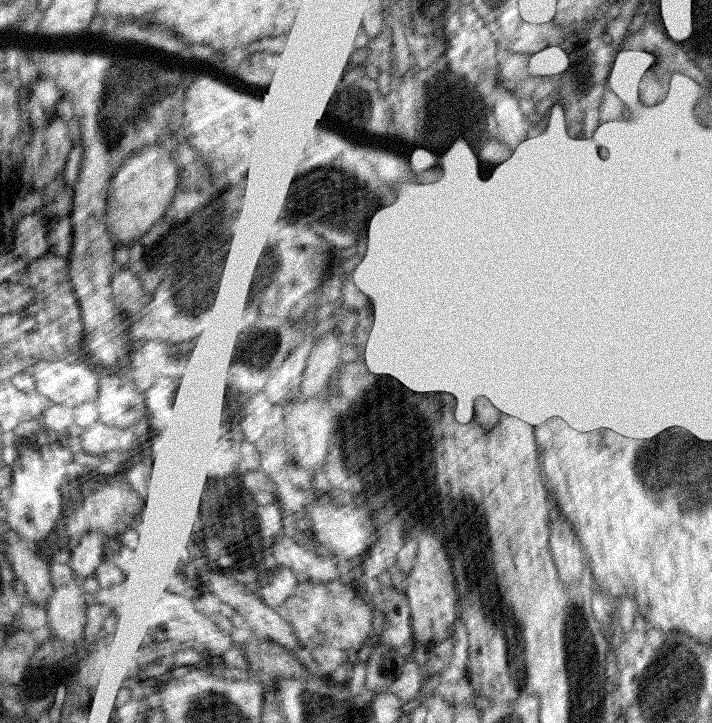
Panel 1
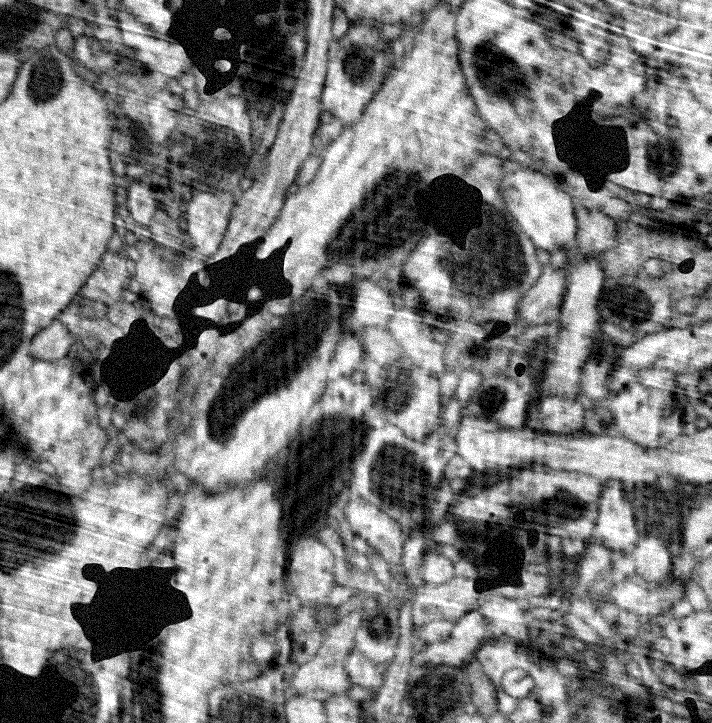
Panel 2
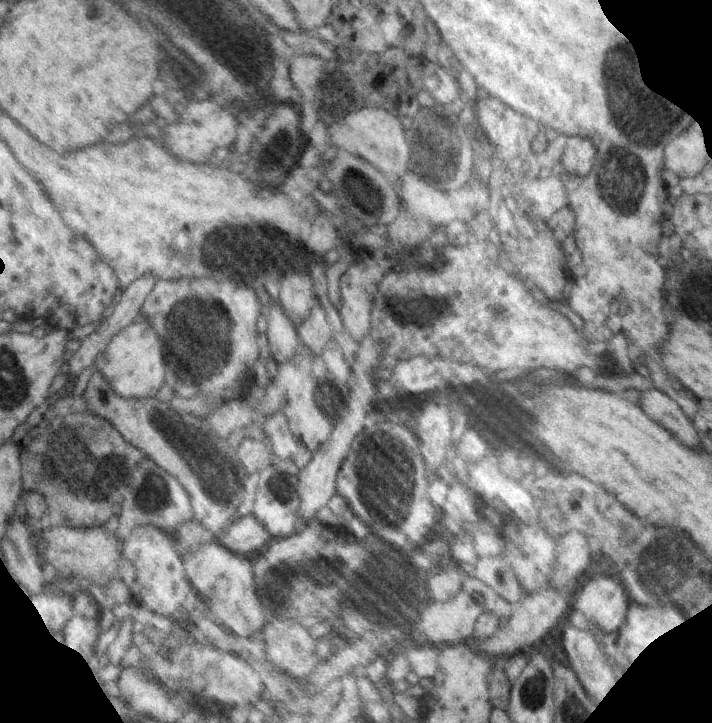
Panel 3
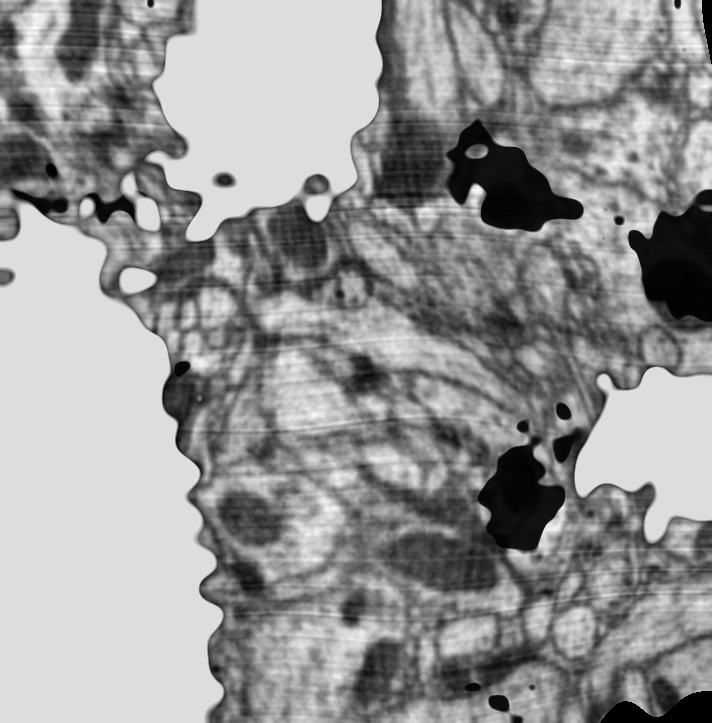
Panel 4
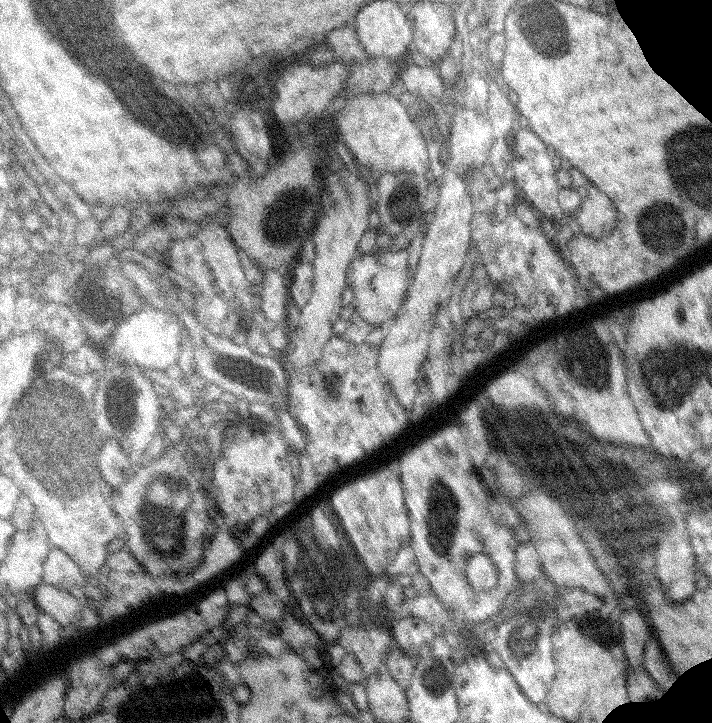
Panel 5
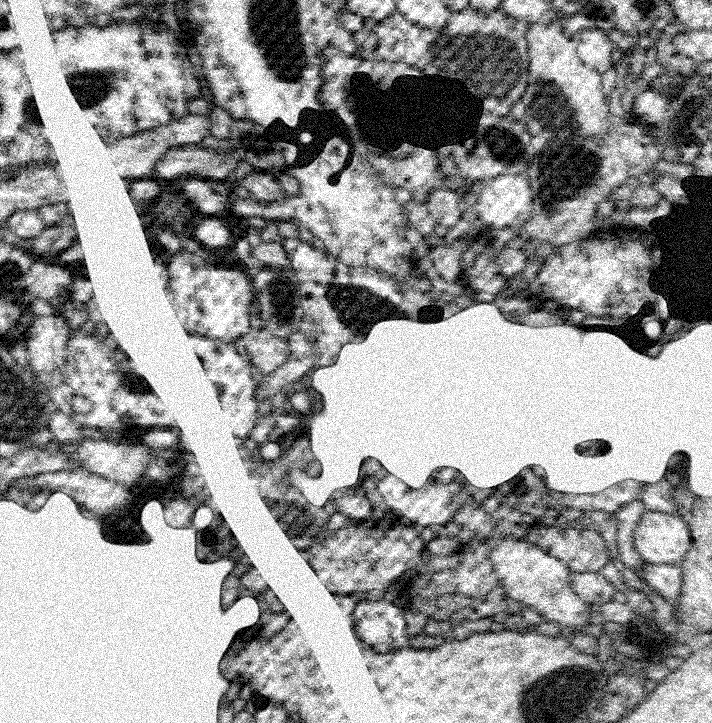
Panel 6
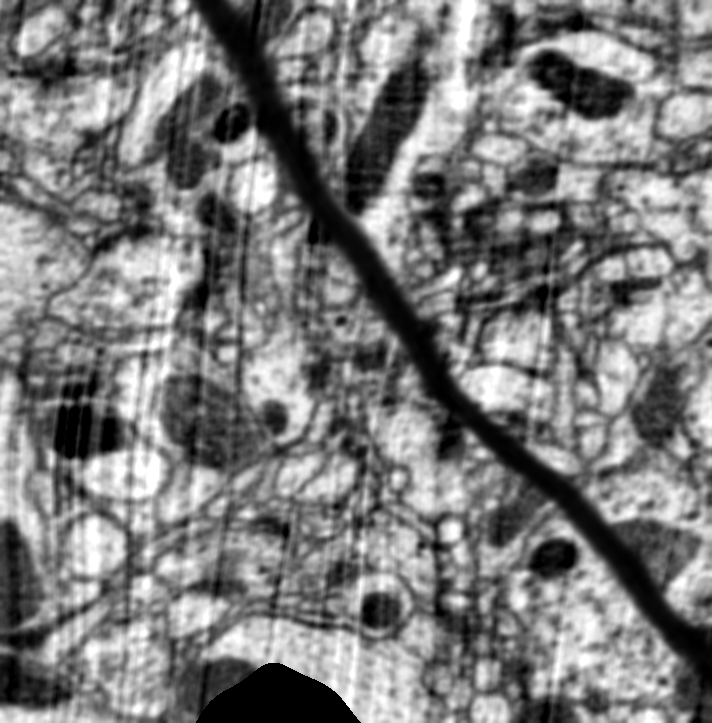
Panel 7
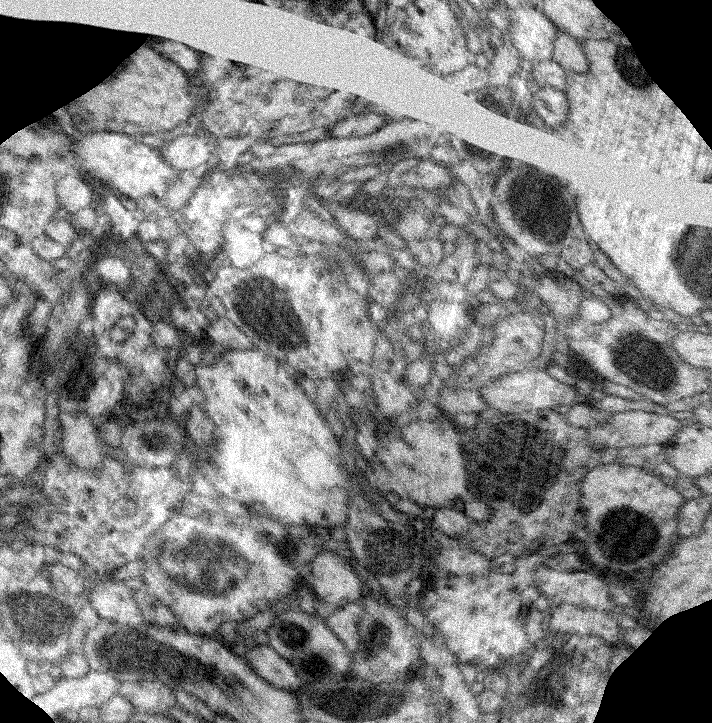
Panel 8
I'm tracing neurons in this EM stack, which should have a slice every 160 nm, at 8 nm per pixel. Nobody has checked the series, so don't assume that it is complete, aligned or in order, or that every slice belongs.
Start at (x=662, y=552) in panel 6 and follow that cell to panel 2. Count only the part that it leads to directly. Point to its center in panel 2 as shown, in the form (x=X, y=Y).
(x=143, y=3)

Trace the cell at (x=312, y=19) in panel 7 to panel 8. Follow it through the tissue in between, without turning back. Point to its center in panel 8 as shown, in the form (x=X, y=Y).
(x=109, y=600)

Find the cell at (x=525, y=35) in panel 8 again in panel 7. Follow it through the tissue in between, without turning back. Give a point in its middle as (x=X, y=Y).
(x=490, y=713)

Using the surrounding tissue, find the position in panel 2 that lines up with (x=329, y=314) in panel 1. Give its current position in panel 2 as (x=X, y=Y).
(x=400, y=334)

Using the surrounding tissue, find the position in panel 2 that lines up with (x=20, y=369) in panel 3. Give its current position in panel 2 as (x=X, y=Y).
(x=637, y=159)

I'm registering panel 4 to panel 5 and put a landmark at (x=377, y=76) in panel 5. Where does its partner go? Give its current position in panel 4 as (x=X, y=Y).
(x=549, y=592)

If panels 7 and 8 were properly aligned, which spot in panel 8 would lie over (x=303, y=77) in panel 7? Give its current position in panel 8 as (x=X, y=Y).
(x=131, y=582)

